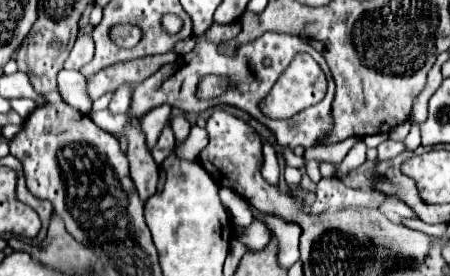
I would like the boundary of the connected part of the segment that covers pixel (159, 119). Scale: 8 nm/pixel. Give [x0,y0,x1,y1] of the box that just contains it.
[141,105,171,151]

